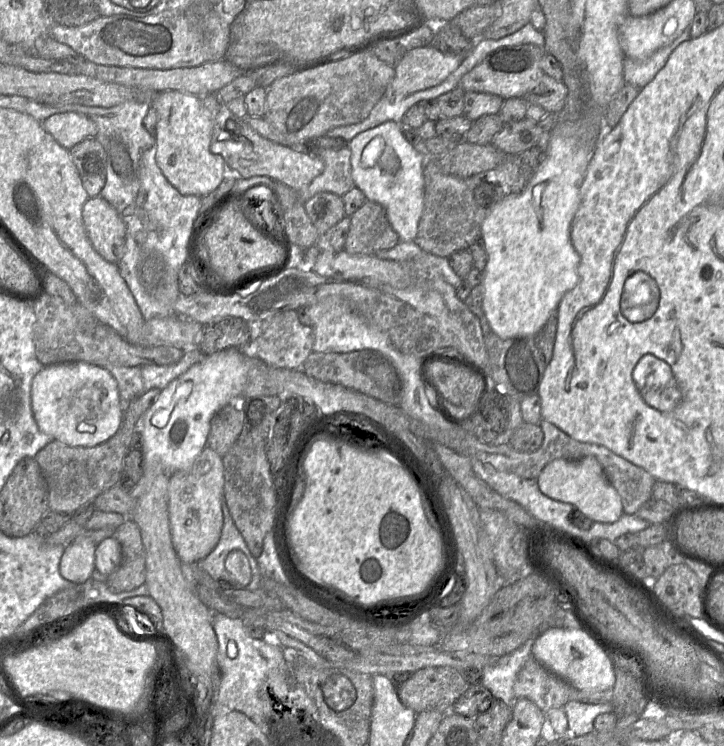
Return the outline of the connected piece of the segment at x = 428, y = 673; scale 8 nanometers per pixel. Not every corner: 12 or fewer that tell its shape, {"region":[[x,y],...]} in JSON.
{"region":[[426,667],[397,685],[419,714],[447,713],[468,685],[463,672]]}

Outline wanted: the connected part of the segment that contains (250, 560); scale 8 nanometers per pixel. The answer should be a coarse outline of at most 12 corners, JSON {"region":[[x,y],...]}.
{"region":[[225,501],[219,542],[197,564],[233,589],[257,590],[262,571]]}

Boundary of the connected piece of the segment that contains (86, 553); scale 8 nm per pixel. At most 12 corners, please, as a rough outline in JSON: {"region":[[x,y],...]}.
{"region":[[78,535],[66,545],[60,574],[83,583],[92,578],[96,544]]}

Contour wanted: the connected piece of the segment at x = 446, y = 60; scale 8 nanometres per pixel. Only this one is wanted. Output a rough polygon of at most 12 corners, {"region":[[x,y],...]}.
{"region":[[411,49],[384,96],[399,102],[436,86],[464,57]]}

